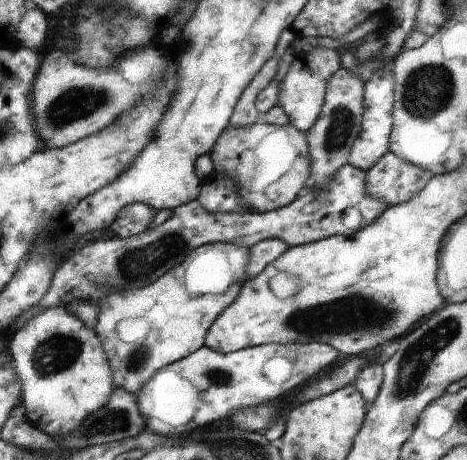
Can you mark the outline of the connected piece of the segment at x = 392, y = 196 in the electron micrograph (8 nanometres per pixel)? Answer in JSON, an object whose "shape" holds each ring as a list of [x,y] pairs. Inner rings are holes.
{"shape":[[[388,152],[367,172],[369,193],[388,207],[415,198],[433,178],[430,172]]]}

